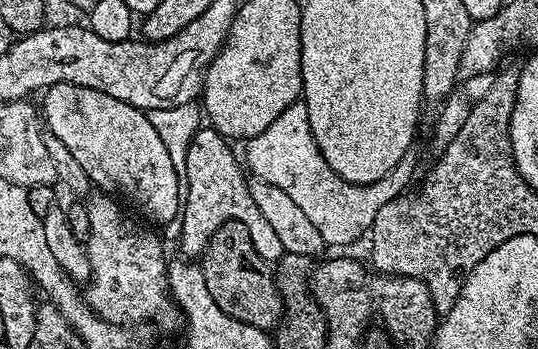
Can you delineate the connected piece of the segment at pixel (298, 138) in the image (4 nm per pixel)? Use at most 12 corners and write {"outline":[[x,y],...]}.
{"outline":[[307,103],[247,140],[247,170],[278,185],[329,248],[365,238],[379,197],[348,184],[314,141]]}

